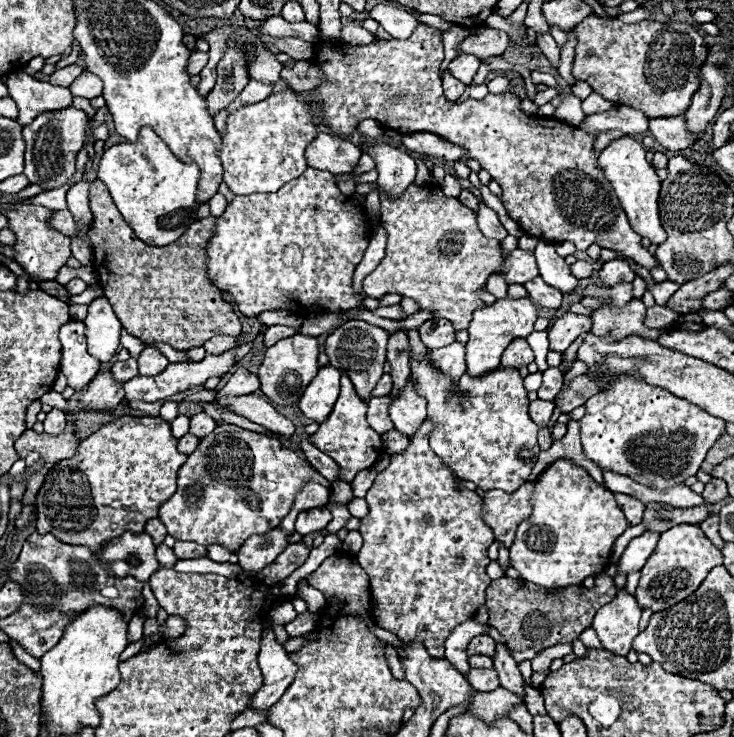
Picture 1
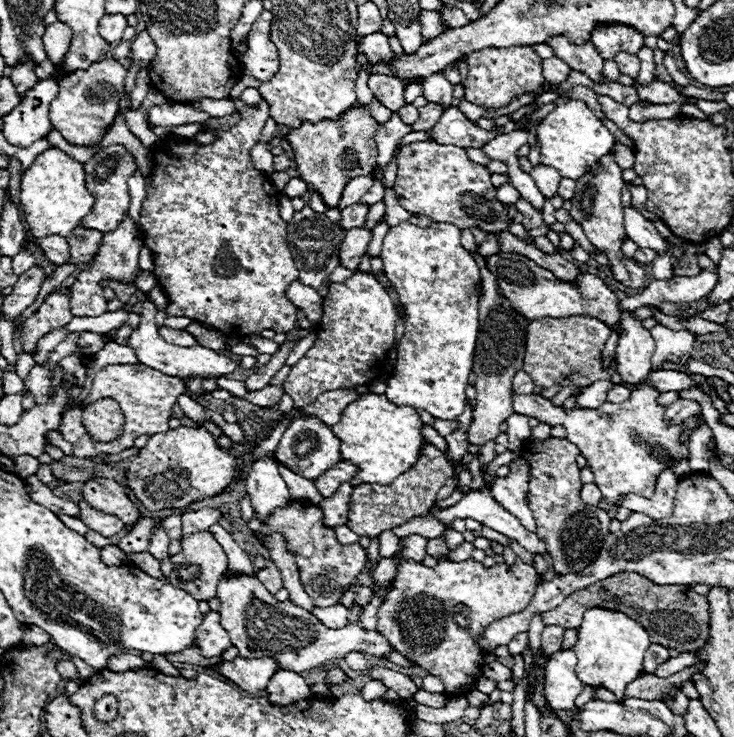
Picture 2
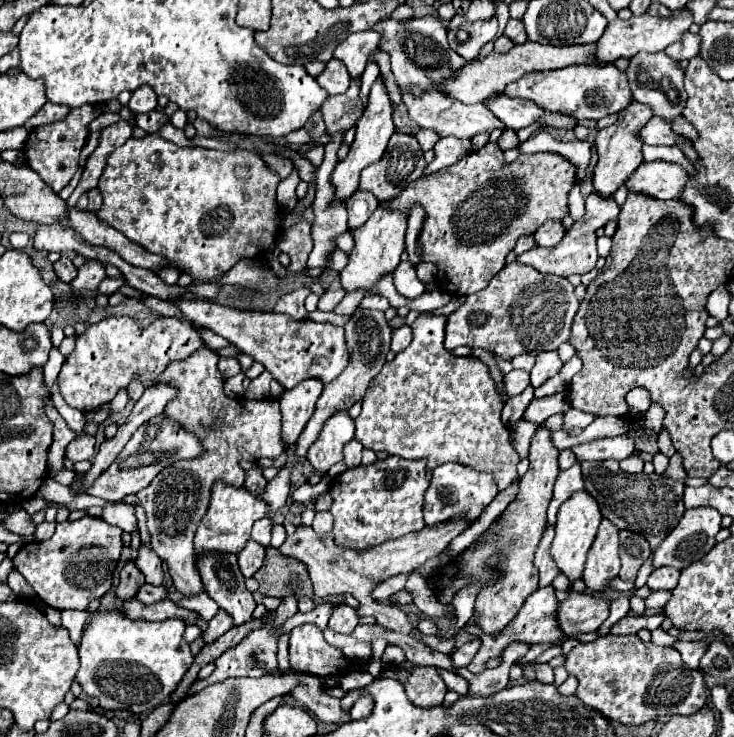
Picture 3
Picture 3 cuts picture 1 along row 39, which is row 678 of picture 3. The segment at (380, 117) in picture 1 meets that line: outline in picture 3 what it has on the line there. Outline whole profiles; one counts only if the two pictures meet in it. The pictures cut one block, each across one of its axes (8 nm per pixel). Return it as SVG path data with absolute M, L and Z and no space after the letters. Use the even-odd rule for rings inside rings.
M416 666L416 670L404 682L406 696L418 708L422 706L442 706L446 684L438 676L434 666Z

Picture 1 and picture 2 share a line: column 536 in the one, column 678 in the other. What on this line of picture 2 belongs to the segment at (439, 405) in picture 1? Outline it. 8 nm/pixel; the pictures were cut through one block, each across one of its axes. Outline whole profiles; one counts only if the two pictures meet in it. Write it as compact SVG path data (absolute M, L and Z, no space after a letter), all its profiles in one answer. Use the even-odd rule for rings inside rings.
M644 384L640 390L632 392L630 398L622 404L610 404L606 402L606 406L600 406L600 408L572 408L572 410L564 410L562 406L554 406L548 398L542 398L538 394L530 394L530 396L518 396L518 394L512 394L512 400L514 400L514 412L516 414L522 414L522 416L528 416L528 418L536 418L540 422L546 422L550 426L558 426L562 424L564 430L566 430L566 440L574 442L580 450L582 450L582 456L588 460L588 466L590 470L594 472L594 482L596 486L600 488L602 496L608 500L608 502L616 502L618 496L622 494L640 494L644 498L650 498L654 494L654 486L656 486L656 476L662 472L664 466L672 468L672 464L680 458L688 458L688 448L686 448L686 440L680 444L678 442L678 434L682 430L682 426L666 426L664 424L664 406L658 406L656 404L656 398L658 398L660 392L656 392L652 386Z

